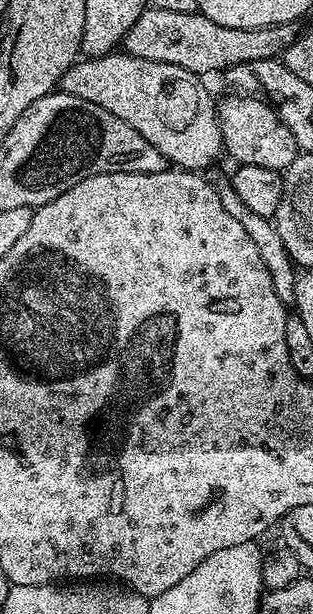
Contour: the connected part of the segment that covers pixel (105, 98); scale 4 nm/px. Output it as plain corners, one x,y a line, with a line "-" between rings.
114,52
98,58
82,57
74,62
67,72
63,72
59,90
62,94
79,96
79,100
99,104
99,108
107,108
111,116
119,116
123,124
131,124
151,148
163,152
166,163
182,170
205,172
217,157
222,157
225,141
217,119
217,102
201,82
204,82
202,75
187,72
187,68
179,68
179,64
163,64
159,60
136,58
127,52

